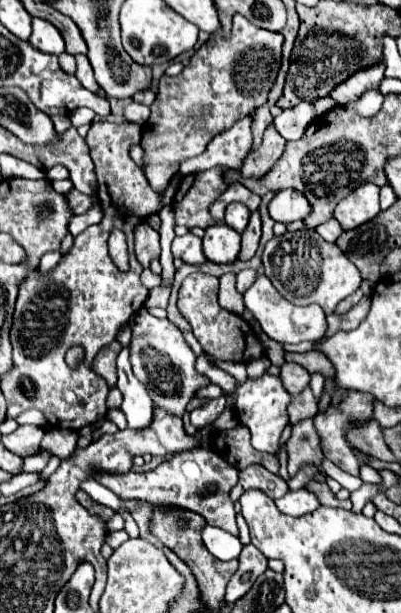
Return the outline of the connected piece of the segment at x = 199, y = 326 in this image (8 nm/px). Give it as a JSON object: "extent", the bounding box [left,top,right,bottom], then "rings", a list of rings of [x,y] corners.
{"extent":[177,273,263,363],"rings":[[[191,273],[181,289],[179,289],[179,301],[177,307],[183,313],[183,317],[189,321],[195,339],[201,343],[203,351],[221,359],[221,361],[237,361],[237,363],[249,363],[253,359],[263,357],[263,345],[253,333],[251,325],[237,313],[231,313],[223,309],[217,303],[217,291],[219,291],[219,279],[207,273]]]}

